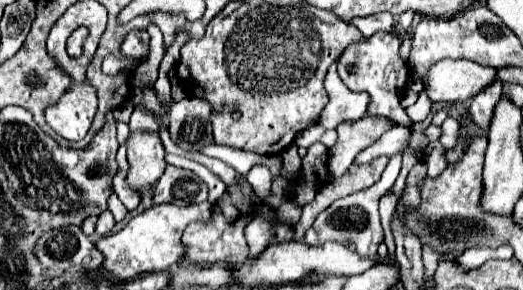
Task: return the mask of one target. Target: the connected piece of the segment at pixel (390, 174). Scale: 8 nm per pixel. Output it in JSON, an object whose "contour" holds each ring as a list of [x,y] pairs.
{"contour":[[[392,155],[390,157],[390,165],[382,173],[378,185],[372,185],[370,189],[358,191],[358,193],[352,193],[348,197],[342,197],[342,199],[334,201],[328,209],[324,209],[316,217],[314,225],[306,231],[304,241],[312,246],[322,245],[324,241],[338,241],[338,243],[344,243],[344,245],[352,247],[354,251],[358,251],[364,257],[374,257],[380,241],[384,239],[384,231],[382,231],[382,223],[380,223],[380,213],[378,213],[378,201],[394,185],[394,181],[398,179],[401,166],[402,155]]]}

